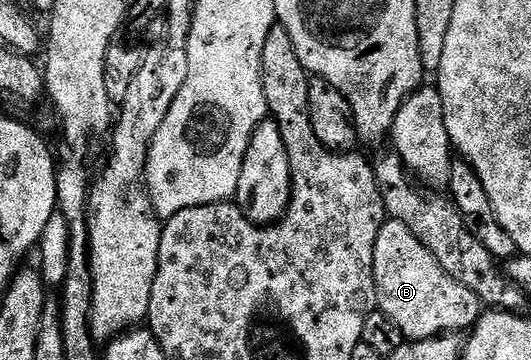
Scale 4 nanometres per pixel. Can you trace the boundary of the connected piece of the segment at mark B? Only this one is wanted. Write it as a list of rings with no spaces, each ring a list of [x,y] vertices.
[[[385,220],[380,225],[378,240],[374,244],[374,280],[379,313],[394,320],[394,324],[398,324],[398,328],[404,333],[405,339],[413,342],[433,338],[439,334],[471,331],[482,313],[480,297],[470,288],[458,284],[454,276],[447,274],[442,264],[438,264],[438,260],[434,260],[430,252],[426,252],[418,236],[414,236],[414,232],[410,232],[410,228],[406,228],[406,224],[401,222]]]

